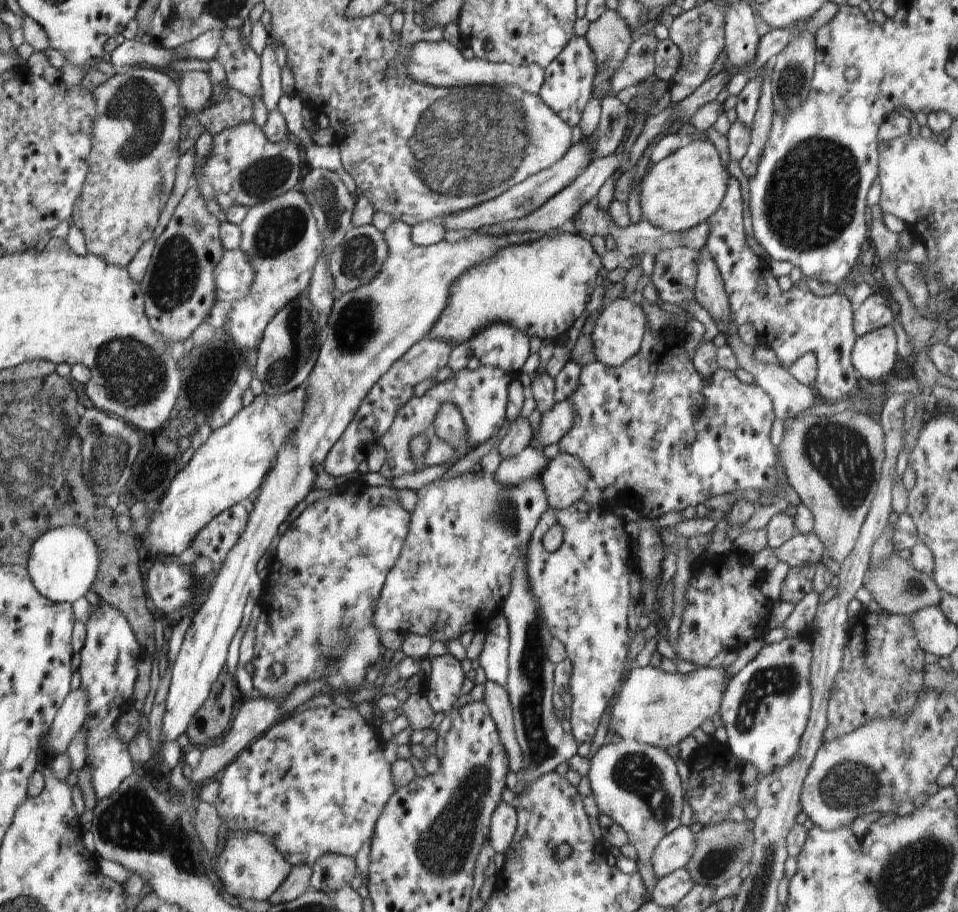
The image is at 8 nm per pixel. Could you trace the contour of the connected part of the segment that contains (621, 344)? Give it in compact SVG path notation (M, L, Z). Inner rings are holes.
M622 297L609 302L596 317L591 339L596 360L609 367L623 365L641 347L647 330L647 316L639 304Z

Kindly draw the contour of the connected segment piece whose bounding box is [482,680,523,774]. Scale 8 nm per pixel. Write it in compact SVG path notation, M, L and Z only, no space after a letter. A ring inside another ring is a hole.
M487 680L484 683L482 702L488 707L497 726L500 740L509 758L509 770L518 774L523 767L523 752L515 735L513 710L506 689Z

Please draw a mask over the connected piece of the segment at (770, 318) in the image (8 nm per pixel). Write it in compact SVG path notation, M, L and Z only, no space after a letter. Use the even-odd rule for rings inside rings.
M730 176L727 180L727 189L722 197L720 206L706 220L709 226L706 248L719 268L724 282L725 293L729 300L733 323L738 327L746 322L754 324L759 341L772 349L773 355L777 357L784 368L792 366L792 363L796 362L800 355L815 354L817 362L815 386L824 402L832 404L836 401L852 399L859 391L858 379L860 376L851 363L851 352L858 336L853 329L853 310L850 305L850 297L838 290L830 295L818 296L810 291L806 282L794 283L790 290L782 292L777 278L772 275L770 268L768 270L760 270L758 280L756 280L757 256L754 255L754 252L746 243L746 234L744 233L742 221L743 207L739 182L735 177Z

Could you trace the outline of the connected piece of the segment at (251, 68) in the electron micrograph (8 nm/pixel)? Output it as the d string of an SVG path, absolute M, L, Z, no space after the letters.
M223 28L221 31L219 49L214 55L225 70L226 80L230 88L239 90L242 94L261 98L261 60L252 47L242 38L241 28Z

